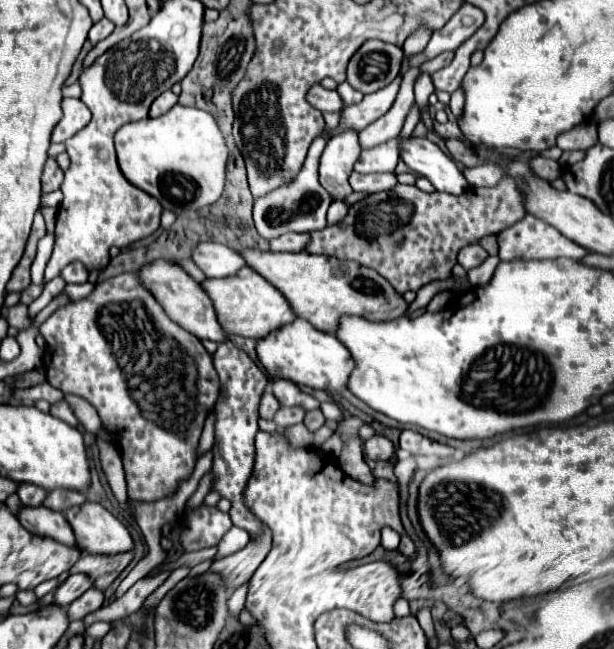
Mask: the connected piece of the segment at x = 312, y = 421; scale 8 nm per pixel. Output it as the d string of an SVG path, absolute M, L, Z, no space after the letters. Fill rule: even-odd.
M310 410L310 412L306 412L304 426L306 426L310 432L316 432L322 424L324 424L324 416L322 416L320 410Z

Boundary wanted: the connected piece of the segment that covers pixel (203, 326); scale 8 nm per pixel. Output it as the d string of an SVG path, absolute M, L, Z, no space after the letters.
M154 260L152 264L142 266L142 270L138 274L140 274L144 286L150 288L150 292L154 294L154 298L160 302L160 306L166 310L166 314L176 324L180 324L182 328L186 328L188 332L192 332L200 340L212 340L212 342L218 342L218 344L228 340L226 330L216 320L216 312L214 312L214 304L212 304L210 296L178 264L168 262L168 260Z

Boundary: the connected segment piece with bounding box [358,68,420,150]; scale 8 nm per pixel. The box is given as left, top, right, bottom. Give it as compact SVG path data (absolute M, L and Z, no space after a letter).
M408 68L404 78L402 78L402 86L398 90L398 96L396 96L392 108L388 110L388 114L378 118L370 126L366 126L362 132L358 132L358 140L360 140L362 150L374 148L374 146L378 146L382 142L388 142L388 140L392 140L400 134L404 118L406 118L410 106L414 104L412 86L414 86L414 80L416 80L418 74L420 74L418 68Z

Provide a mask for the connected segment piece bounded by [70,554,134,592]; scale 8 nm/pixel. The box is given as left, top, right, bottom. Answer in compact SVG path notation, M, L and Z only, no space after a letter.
M82 554L82 558L70 568L70 572L82 572L92 578L94 588L106 590L120 572L132 562L132 554L116 554L116 556L100 556L100 554Z

